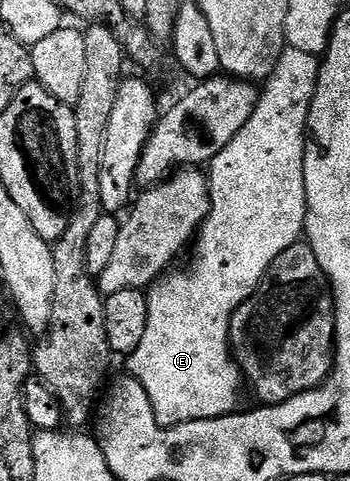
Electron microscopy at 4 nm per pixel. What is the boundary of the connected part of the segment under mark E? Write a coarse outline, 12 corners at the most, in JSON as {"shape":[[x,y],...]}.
{"shape":[[286,46],[208,164],[127,371],[161,427],[238,410],[229,326],[302,238],[318,56]]}

